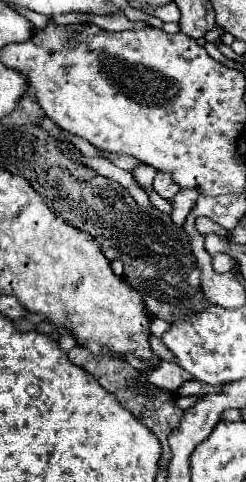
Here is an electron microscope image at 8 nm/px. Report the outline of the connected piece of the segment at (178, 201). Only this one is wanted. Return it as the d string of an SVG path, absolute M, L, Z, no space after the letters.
M180 190L174 198L172 198L172 222L176 226L184 226L188 212L192 210L192 204L196 204L200 192L198 190Z

